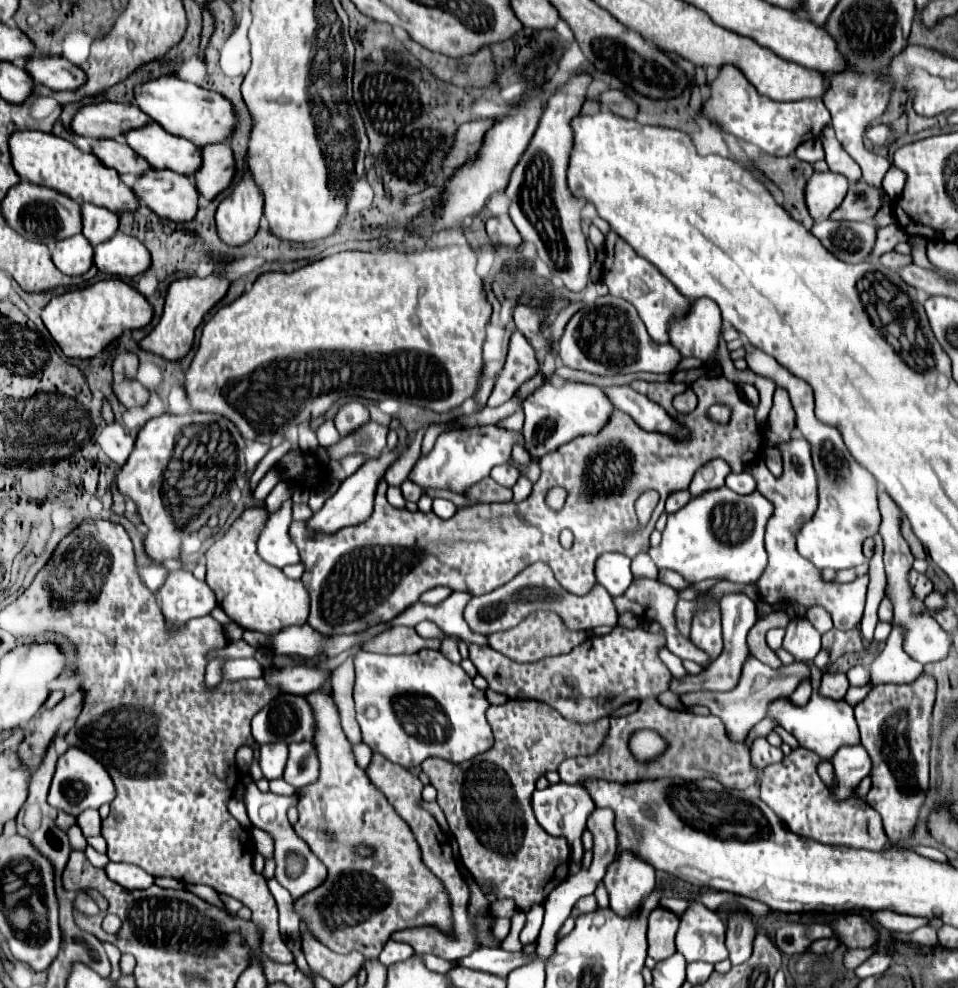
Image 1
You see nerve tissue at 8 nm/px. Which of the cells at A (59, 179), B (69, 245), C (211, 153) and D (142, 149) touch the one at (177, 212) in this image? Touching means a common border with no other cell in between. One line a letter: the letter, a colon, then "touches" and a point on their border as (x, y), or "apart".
A: touches (134, 193)
B: apart
C: touches (196, 185)
D: touches (173, 171)

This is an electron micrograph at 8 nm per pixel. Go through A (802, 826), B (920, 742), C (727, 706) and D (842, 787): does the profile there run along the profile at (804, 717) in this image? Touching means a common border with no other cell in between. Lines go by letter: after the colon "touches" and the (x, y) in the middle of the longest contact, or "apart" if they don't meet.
A: touches (812, 751)
B: touches (857, 724)
C: touches (773, 701)
D: touches (843, 746)

